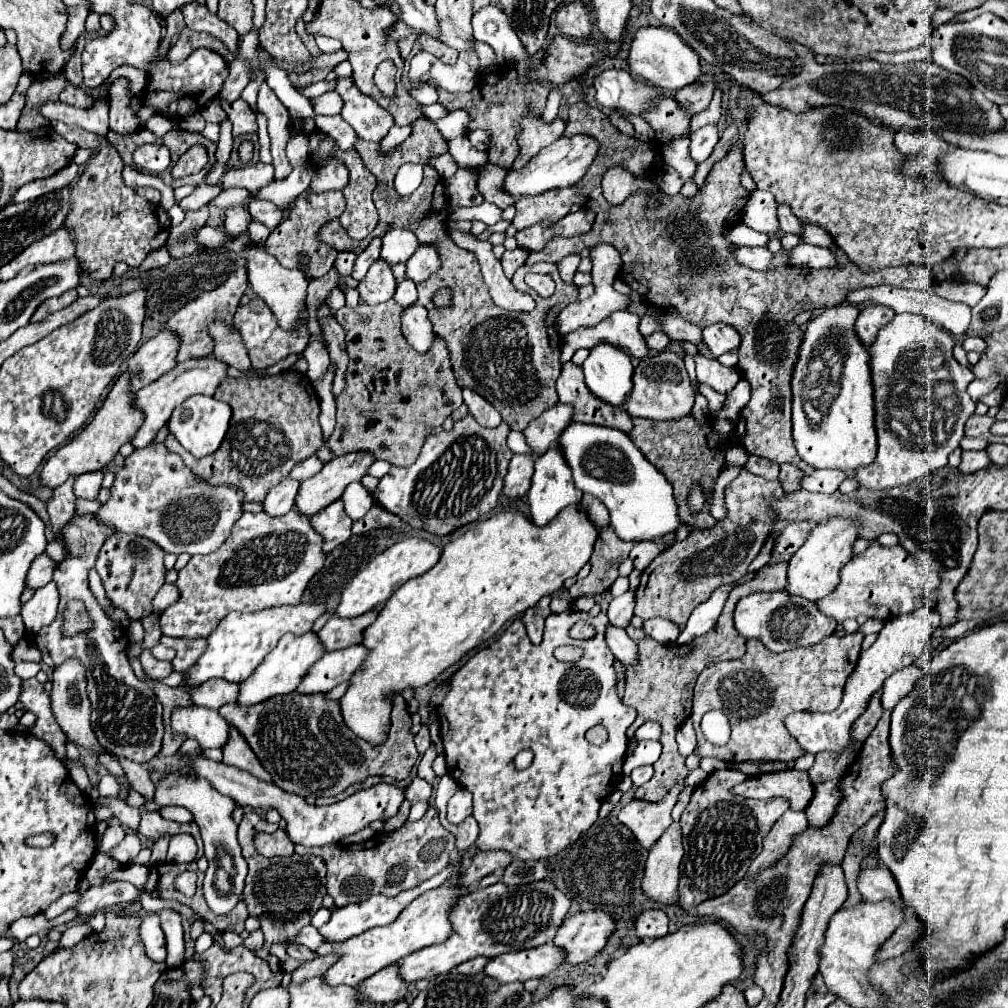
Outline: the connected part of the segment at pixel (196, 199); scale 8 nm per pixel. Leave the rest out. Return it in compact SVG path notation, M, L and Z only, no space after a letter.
M200 183L192 195L184 197L180 201L180 207L186 211L186 209L198 209L202 205L206 205L208 201L212 201L214 197L218 197L222 193L222 185L216 183L216 185L206 185L206 183Z

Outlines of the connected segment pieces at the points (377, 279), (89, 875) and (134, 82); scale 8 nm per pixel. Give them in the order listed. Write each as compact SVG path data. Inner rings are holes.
M376 259L366 277L358 283L358 293L362 301L368 305L376 305L382 301L388 301L394 295L396 289L396 279L392 275L392 265L384 259Z
M92 861L92 865L88 867L86 871L86 881L90 887L98 887L98 885L104 885L104 883L110 883L108 875L114 873L114 871L120 871L122 865L120 863L112 863L112 861Z
M123 65L116 68L106 81L107 91L109 92L110 83L120 77L125 77L130 83L130 90L134 93L134 96L144 95L144 91L147 85L146 74L133 66Z

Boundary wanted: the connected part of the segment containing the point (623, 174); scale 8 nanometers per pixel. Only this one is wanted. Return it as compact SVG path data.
M612 167L606 171L601 182L603 195L612 205L620 205L630 193L638 191L638 189L658 189L658 183L654 181L654 177L634 177L632 173L628 173L622 167Z

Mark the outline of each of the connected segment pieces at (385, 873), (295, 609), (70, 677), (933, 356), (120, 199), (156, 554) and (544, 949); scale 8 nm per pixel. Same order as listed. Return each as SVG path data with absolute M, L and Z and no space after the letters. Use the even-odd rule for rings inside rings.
M428 807L422 819L402 825L392 833L376 833L372 839L356 845L324 845L324 847L302 847L296 845L300 855L320 855L328 867L328 895L334 899L336 907L362 901L374 893L394 897L400 891L412 889L426 879L440 873L450 863L454 851L454 835L448 833L440 821L438 811Z
M298 603L298 605L280 605L270 607L258 613L230 613L226 615L218 627L208 635L206 653L190 667L186 675L186 683L200 685L212 677L222 677L226 681L244 681L254 673L254 669L264 661L264 657L278 645L280 637L286 633L302 635L312 629L314 621L326 611L322 603Z
M68 659L60 667L54 669L50 701L52 701L52 713L54 713L60 729L64 731L64 735L70 743L76 743L76 745L80 745L84 749L90 749L94 753L106 753L102 749L102 745L98 745L98 739L94 737L94 731L92 731L92 725L90 725L92 707L90 707L90 699L88 699L88 693L86 693L86 669L80 665L80 661Z
M900 313L884 325L870 345L870 371L874 383L874 401L876 401L876 433L878 433L878 455L870 465L858 467L854 479L862 489L892 489L908 485L924 475L938 471L948 465L948 455L960 445L964 437L964 425L974 413L976 403L966 393L974 375L970 369L962 367L952 355L954 339L950 333L932 325L926 317L916 313ZM942 409L942 425L934 425L934 413Z
M54 121L52 127L79 148L94 151L82 177L72 187L72 211L66 217L66 225L76 237L76 257L82 261L80 265L96 279L112 277L112 269L118 261L140 265L150 251L160 249L168 239L170 219L166 211L160 209L160 205L148 203L144 197L136 195L134 189L126 187L122 179L122 157L106 137L97 137L96 133L88 133L80 127L68 127L60 121Z
M114 533L108 537L104 547L100 549L96 571L102 579L106 595L112 603L128 613L130 619L144 619L152 613L152 599L156 597L158 589L164 585L164 551L154 545L154 541L146 537L134 537L128 533Z
M544 943L534 949L524 949L516 953L504 953L486 965L486 975L494 977L500 983L528 981L534 977L546 977L566 963L566 951Z

